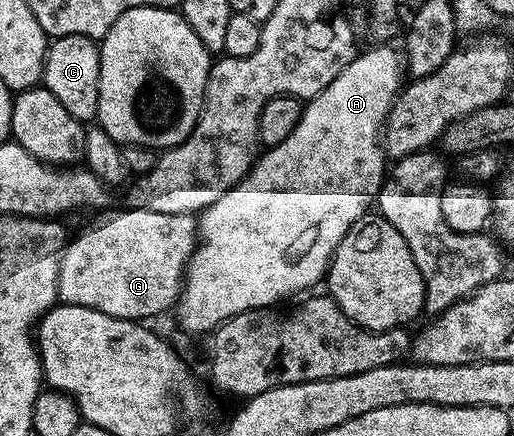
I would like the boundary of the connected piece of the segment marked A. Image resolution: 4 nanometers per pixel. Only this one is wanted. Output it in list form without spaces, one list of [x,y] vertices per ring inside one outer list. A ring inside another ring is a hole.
[[[374,44],[371,50],[363,49],[358,57],[351,60],[348,68],[324,88],[315,98],[309,99],[303,105],[302,118],[292,128],[284,141],[275,146],[269,147],[265,151],[266,155],[259,157],[254,165],[250,167],[250,173],[242,179],[238,185],[232,187],[220,200],[212,203],[207,210],[201,211],[197,219],[198,224],[198,244],[194,248],[194,254],[190,258],[190,263],[186,265],[186,277],[182,283],[182,293],[179,294],[176,303],[178,318],[182,321],[182,326],[186,330],[191,330],[194,334],[202,334],[213,331],[240,314],[253,313],[276,303],[292,294],[296,294],[306,288],[312,287],[323,281],[326,271],[330,267],[330,258],[334,255],[335,248],[344,240],[344,236],[359,220],[366,217],[368,211],[375,205],[378,197],[378,189],[382,186],[384,175],[388,170],[388,159],[382,149],[381,136],[382,128],[386,124],[386,117],[390,114],[390,109],[394,107],[394,100],[398,97],[404,85],[404,58],[401,53],[398,54],[390,47],[390,44]]]

